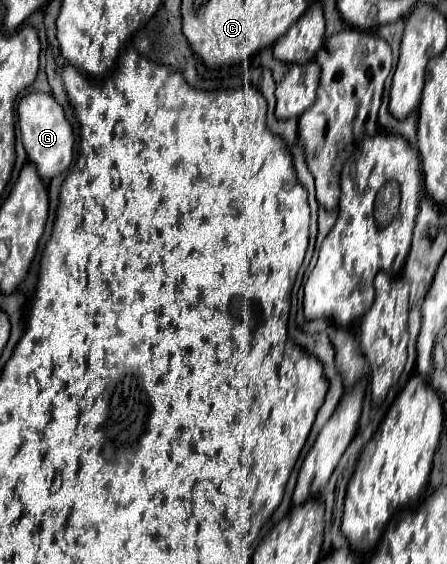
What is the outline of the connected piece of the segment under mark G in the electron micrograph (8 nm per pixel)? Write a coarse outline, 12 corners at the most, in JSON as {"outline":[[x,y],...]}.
{"outline":[[49,93],[17,105],[23,147],[43,181],[73,161],[73,127]]}

